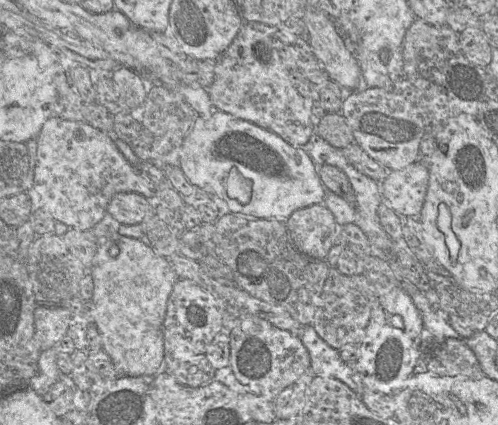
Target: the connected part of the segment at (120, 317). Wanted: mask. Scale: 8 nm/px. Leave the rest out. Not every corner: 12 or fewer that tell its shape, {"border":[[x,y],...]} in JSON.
{"border":[[139,239],[99,240],[102,349],[121,375],[165,372],[179,280]]}

